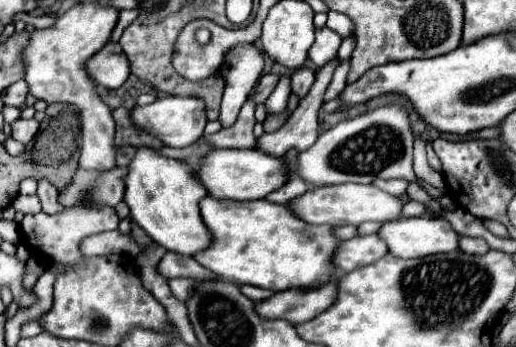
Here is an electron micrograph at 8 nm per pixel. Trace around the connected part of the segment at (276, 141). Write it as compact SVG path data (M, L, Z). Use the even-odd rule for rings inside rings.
M337 61L327 63L317 71L317 79L305 99L299 101L299 107L291 113L287 123L275 131L275 133L265 133L259 137L259 149L267 151L269 155L285 155L289 149L299 149L305 151L315 143L319 137L319 123L317 123L317 113L319 107L323 105L323 93L331 81L331 75L337 67ZM289 147L289 149L283 149Z

